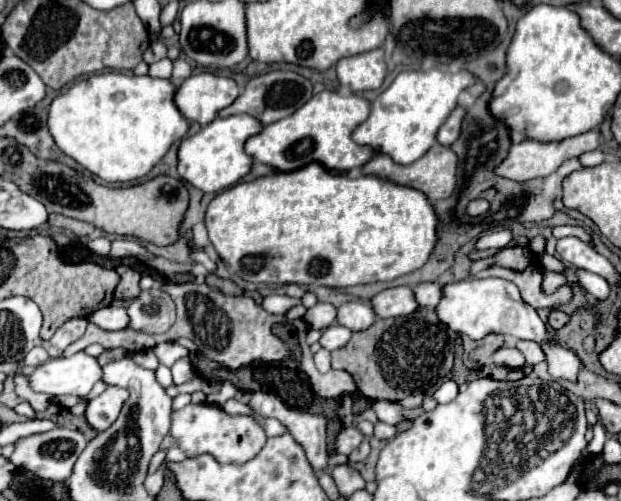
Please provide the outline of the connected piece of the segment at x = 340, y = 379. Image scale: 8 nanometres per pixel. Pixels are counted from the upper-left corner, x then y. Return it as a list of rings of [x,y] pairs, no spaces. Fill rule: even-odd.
[[[303,323],[303,329],[301,329],[301,335],[299,335],[299,341],[301,341],[301,349],[303,349],[303,363],[301,363],[301,369],[307,373],[309,381],[311,381],[311,387],[313,391],[323,397],[323,399],[337,399],[341,397],[343,393],[353,393],[357,387],[355,387],[355,381],[351,379],[351,375],[347,371],[327,371],[323,375],[319,375],[319,371],[315,371],[315,365],[313,365],[313,353],[309,349],[309,345],[305,343],[305,335],[307,335],[307,325]]]

